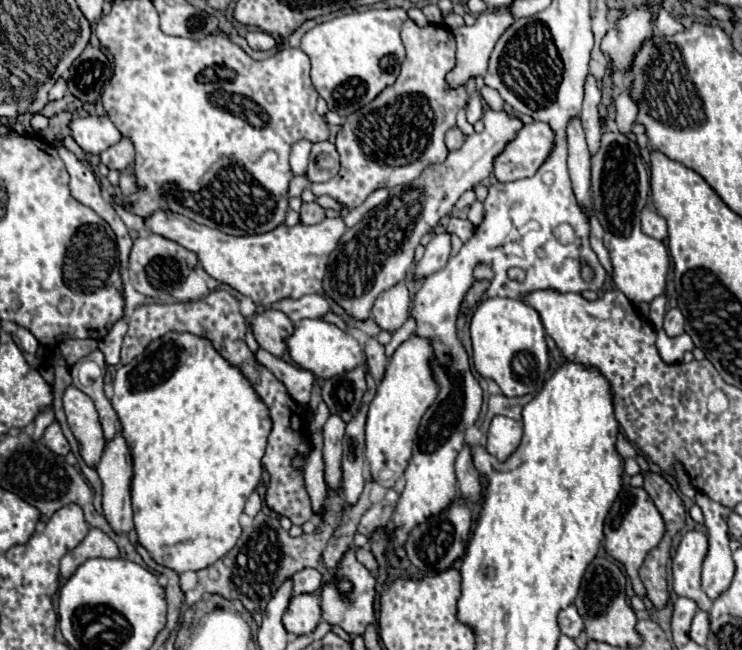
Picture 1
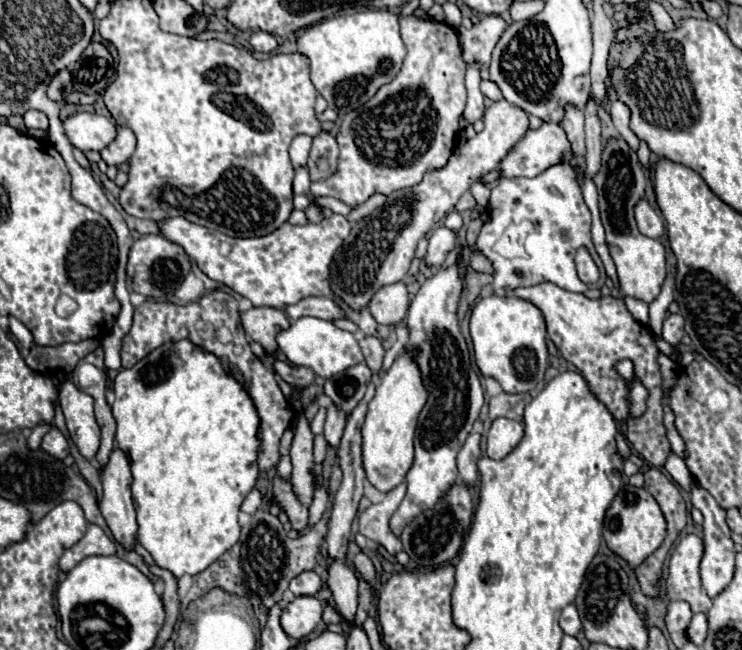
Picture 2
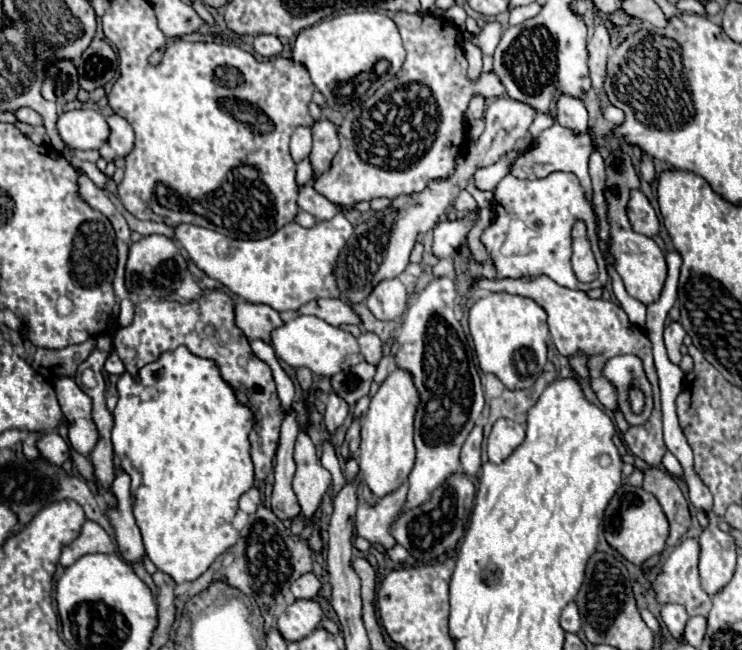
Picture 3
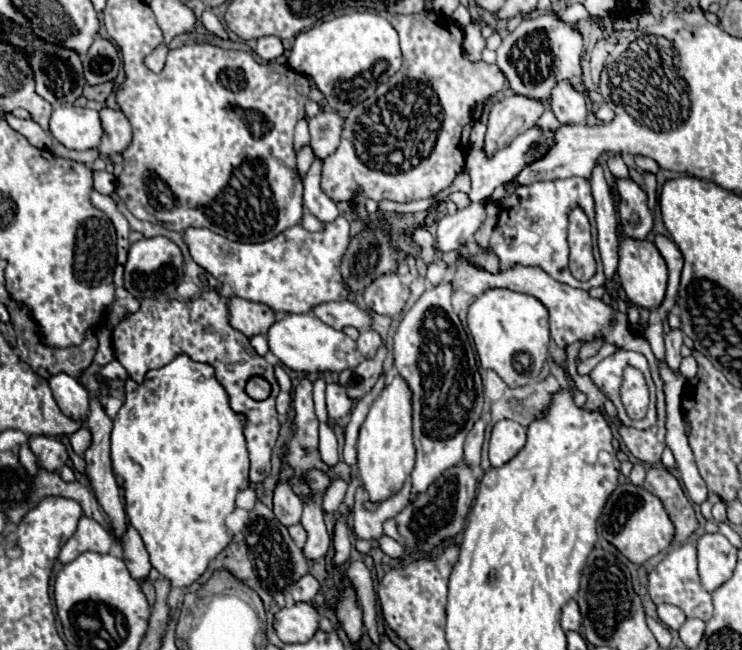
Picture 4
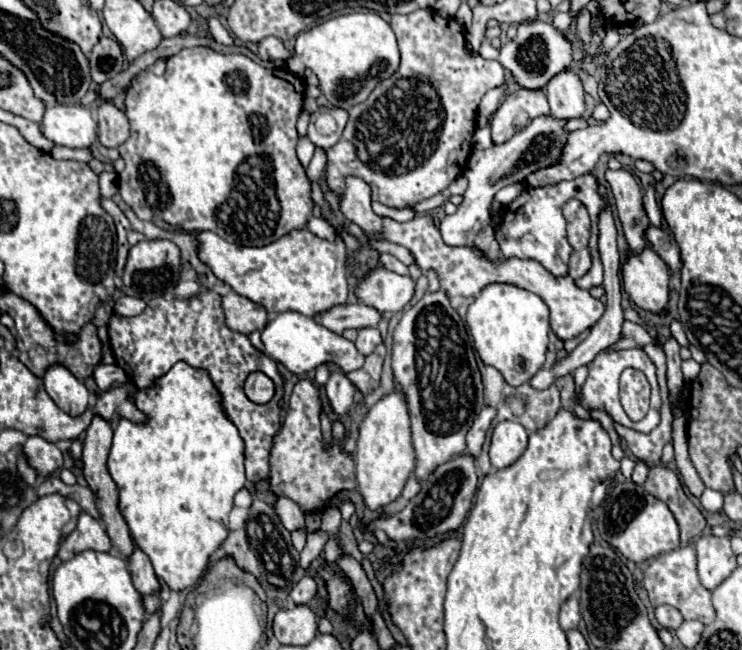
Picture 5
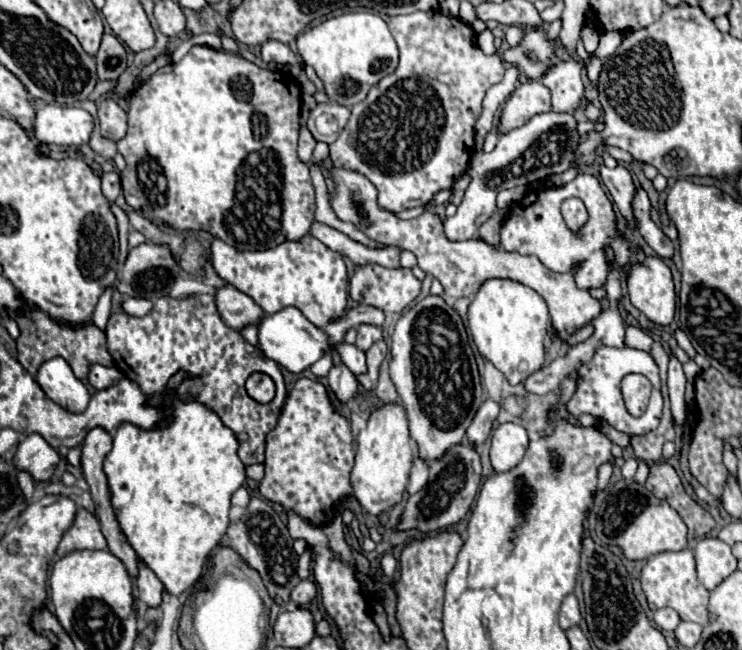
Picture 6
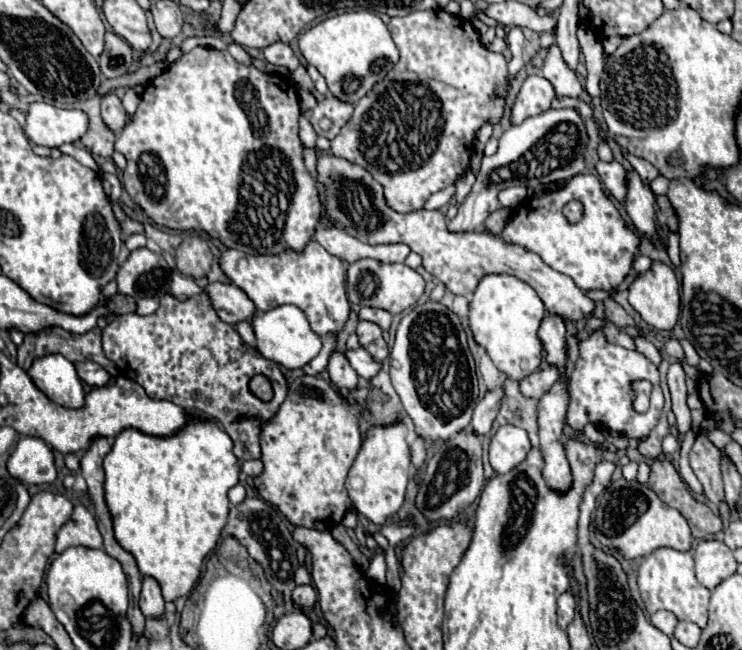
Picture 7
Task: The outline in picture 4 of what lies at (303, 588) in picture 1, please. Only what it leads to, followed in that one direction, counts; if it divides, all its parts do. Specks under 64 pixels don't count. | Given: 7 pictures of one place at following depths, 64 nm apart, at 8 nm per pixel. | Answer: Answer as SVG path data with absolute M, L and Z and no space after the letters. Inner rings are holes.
M306 574L306 576L302 576L302 578L294 584L294 588L292 588L292 598L294 598L296 602L310 602L310 600L316 596L318 588L320 588L320 584L316 582L316 578L310 576L310 574Z

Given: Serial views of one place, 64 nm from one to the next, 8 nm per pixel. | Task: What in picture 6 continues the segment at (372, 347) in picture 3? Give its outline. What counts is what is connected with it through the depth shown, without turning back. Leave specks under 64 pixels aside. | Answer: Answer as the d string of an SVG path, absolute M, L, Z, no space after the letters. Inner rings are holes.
M362 324L358 326L358 338L356 338L356 346L360 350L368 350L374 342L378 342L382 338L382 330L378 326L372 326L372 324Z

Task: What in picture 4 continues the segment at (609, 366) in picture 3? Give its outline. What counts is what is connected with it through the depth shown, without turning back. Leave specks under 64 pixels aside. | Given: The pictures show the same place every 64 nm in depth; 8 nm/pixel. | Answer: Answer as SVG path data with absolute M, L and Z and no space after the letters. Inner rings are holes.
M618 350L616 354L604 358L600 364L594 366L594 370L590 372L590 380L598 386L598 390L612 400L612 404L616 406L618 410L618 418L624 426L630 426L630 428L638 428L638 430L648 430L650 426L656 424L656 388L654 388L654 382L652 382L652 376L650 376L650 366L648 366L648 360L644 354L640 352L632 352L632 350ZM626 366L634 366L638 368L646 382L648 382L648 388L650 388L650 406L648 406L648 416L644 416L642 420L630 420L622 402L620 402L620 384L622 384L622 370Z

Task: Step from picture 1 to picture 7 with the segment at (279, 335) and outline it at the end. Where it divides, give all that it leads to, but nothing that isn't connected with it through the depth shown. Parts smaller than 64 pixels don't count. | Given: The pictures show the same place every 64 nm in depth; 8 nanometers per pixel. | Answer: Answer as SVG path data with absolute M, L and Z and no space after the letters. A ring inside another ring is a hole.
M210 282L204 292L208 294L212 306L216 312L226 312L220 314L222 320L226 322L240 322L240 320L248 320L248 316L252 316L252 312L256 312L256 306L252 304L252 300L234 284L224 284L224 282Z

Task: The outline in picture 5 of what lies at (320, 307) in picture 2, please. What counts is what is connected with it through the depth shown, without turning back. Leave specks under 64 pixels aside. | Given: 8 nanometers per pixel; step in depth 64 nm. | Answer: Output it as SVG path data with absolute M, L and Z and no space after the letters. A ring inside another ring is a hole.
M344 304L340 308L332 308L332 312L324 312L320 316L320 322L336 332L342 334L346 328L366 328L366 326L378 326L382 314L366 304Z

